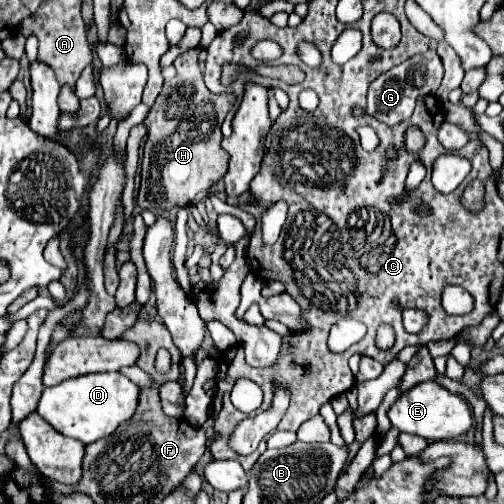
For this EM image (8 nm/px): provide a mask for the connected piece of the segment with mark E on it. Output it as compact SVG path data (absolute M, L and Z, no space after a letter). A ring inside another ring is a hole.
M420 382L414 388L402 392L396 402L388 410L388 418L394 428L400 432L424 436L430 442L438 440L452 440L464 434L472 426L472 414L466 400L458 394L448 392L446 388L438 386L436 382Z

